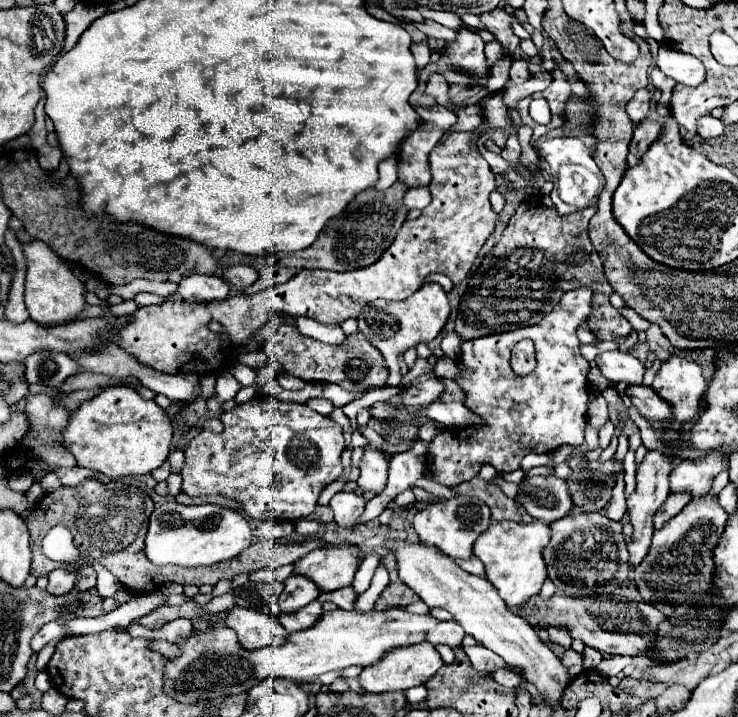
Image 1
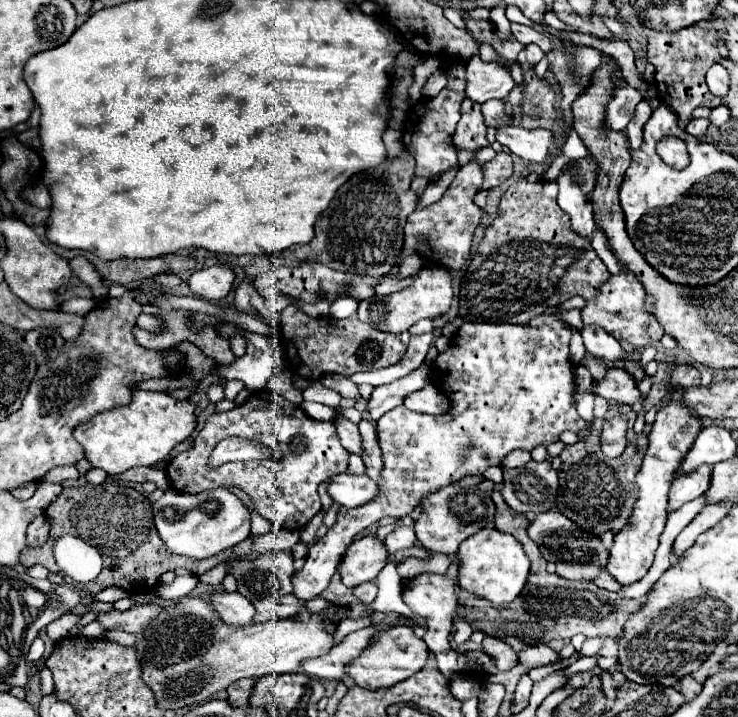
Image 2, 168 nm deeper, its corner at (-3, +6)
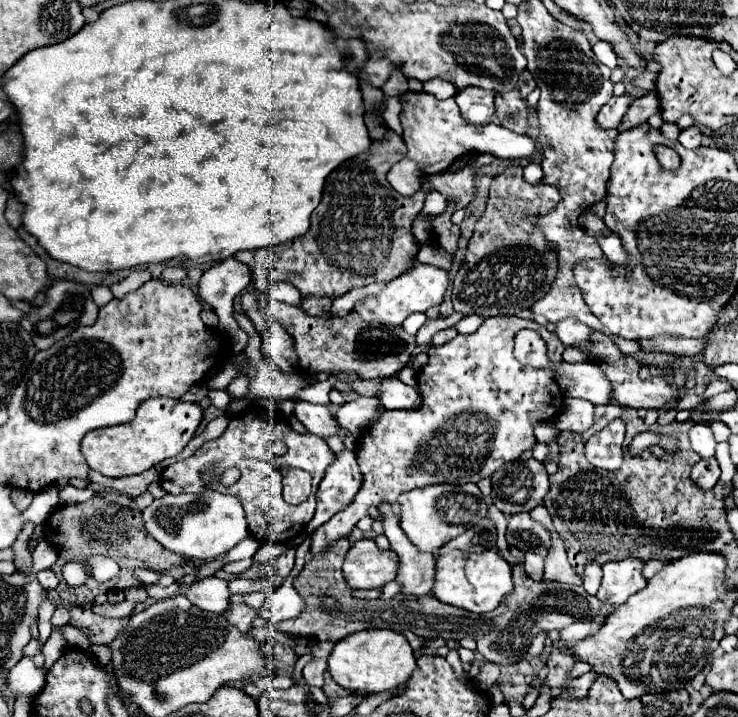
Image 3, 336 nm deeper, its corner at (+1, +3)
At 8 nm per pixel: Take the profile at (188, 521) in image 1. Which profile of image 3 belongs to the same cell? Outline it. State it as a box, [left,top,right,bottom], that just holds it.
[142,491,248,561]

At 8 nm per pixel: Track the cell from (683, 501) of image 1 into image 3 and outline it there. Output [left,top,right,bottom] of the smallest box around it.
[692,457,720,489]

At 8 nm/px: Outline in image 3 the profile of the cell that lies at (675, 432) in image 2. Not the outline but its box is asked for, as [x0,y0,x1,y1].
[596,559,646,605]

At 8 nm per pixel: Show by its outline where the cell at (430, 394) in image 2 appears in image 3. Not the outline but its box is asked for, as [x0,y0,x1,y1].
[376,377,420,409]

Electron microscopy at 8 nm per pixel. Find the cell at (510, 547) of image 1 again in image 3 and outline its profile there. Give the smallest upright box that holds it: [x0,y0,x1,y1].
[432,549,512,613]

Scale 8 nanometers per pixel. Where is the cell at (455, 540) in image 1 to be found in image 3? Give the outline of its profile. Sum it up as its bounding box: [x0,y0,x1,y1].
[398,483,488,553]

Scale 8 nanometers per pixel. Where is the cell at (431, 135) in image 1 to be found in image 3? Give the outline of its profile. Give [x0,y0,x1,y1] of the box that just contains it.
[400,91,537,175]

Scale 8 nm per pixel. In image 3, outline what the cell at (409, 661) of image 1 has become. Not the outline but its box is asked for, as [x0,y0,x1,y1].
[328,629,416,693]

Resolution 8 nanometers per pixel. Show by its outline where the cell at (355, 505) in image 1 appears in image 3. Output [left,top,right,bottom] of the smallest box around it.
[306,449,360,531]

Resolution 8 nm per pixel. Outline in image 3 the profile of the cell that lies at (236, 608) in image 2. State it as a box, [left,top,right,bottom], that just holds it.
[184,577,230,615]

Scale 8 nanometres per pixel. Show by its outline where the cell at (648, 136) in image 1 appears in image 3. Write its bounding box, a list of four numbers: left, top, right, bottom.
[618,91,660,131]

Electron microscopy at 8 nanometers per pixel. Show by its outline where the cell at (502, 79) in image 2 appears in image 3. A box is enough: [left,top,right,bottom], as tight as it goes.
[456,87,494,125]

